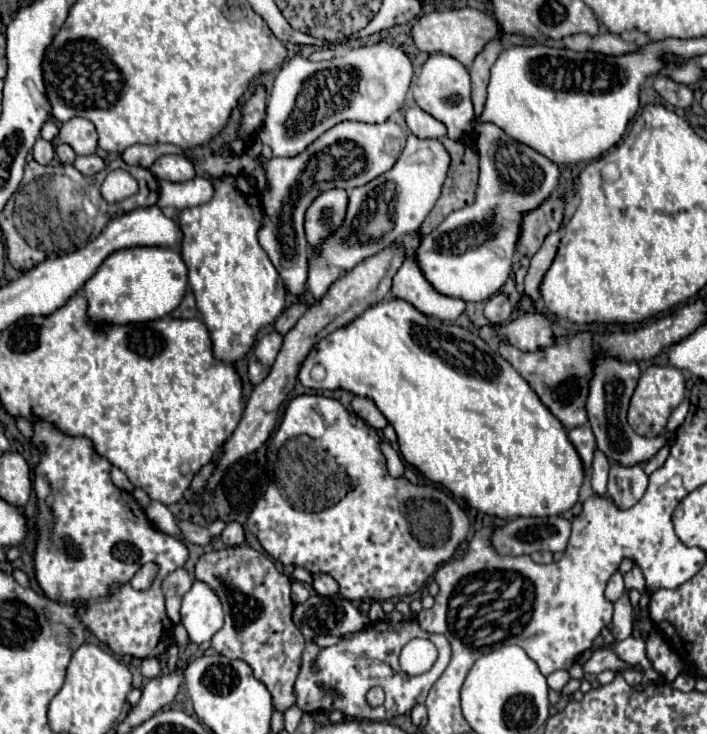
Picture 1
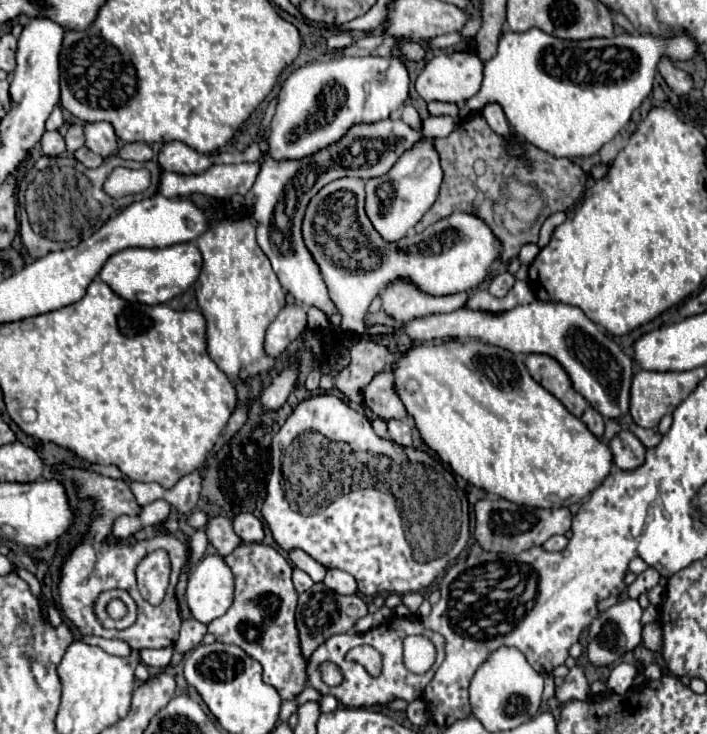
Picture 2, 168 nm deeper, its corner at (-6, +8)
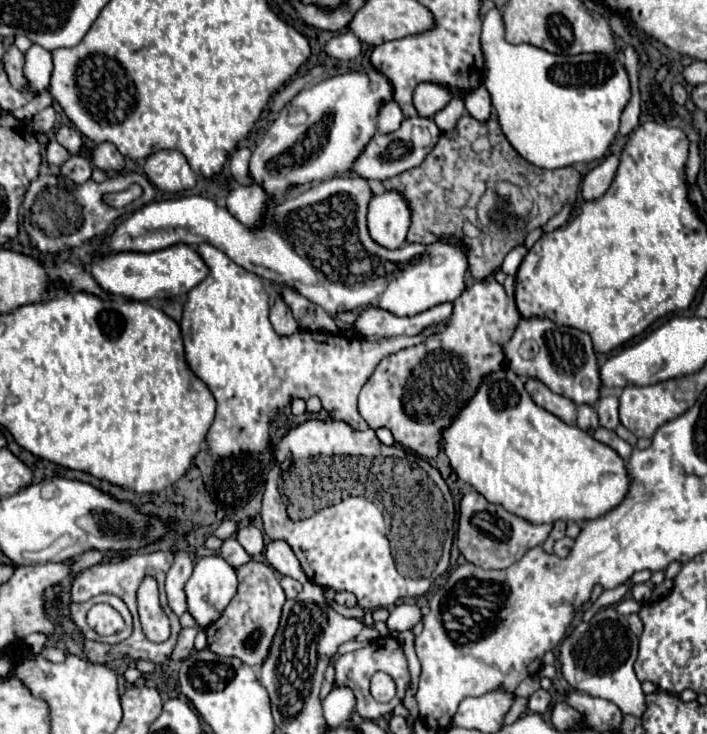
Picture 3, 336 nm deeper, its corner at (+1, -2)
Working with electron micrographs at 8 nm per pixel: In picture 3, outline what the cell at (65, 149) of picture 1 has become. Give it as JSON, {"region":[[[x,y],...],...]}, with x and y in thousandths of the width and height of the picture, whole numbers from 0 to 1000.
{"region":[[[89,172],[89,174],[81,177],[81,193],[83,193],[98,210],[109,210],[112,202],[115,202],[115,196],[117,196],[115,183],[112,183],[106,174],[95,174],[95,172]]]}

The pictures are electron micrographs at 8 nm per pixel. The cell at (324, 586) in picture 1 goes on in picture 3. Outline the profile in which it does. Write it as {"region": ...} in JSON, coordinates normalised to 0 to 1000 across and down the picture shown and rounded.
{"region":[[[460,801],[460,815],[465,820],[477,820],[482,826],[505,826],[505,815],[496,807],[474,807],[468,801]]]}

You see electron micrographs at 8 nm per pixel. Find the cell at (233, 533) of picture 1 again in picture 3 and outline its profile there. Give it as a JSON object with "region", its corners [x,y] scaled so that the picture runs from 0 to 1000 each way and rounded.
{"region":[[[361,717],[338,719],[335,728],[332,728],[332,733],[335,733],[335,738],[347,747],[347,752],[355,755],[355,757],[369,755],[369,744],[375,744],[375,738],[372,738],[372,728],[369,728]]]}

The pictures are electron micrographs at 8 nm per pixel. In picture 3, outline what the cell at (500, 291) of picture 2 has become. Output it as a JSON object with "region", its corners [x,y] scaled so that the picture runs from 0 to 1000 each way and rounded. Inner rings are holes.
{"region":[[[703,381],[672,384],[641,411],[641,428],[632,450],[607,458],[593,471],[564,477],[536,493],[528,512],[519,518],[519,523],[508,537],[508,564],[516,569],[522,583],[533,586],[545,580],[556,589],[562,605],[581,610],[598,624],[615,624],[624,616],[624,586],[638,578],[649,556],[655,556],[661,545],[675,534],[680,515],[692,507],[709,504],[711,499],[709,471],[726,458],[726,450],[734,436],[737,428],[728,420],[728,409],[714,401],[711,387],[706,387]],[[581,534],[584,534],[584,561],[576,559],[576,545],[581,545]]]}

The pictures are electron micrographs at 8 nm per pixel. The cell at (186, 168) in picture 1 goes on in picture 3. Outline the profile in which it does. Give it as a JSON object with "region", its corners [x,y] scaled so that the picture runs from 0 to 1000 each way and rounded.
{"region":[[[225,204],[208,215],[208,243],[233,262],[256,262],[273,256],[279,243],[253,204]]]}

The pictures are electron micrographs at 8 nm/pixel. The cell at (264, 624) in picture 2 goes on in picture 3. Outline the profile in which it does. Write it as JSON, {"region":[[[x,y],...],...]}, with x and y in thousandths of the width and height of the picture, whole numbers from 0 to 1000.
{"region":[[[355,763],[335,774],[338,801],[310,845],[290,856],[293,883],[310,894],[335,894],[352,907],[369,907],[383,886],[383,872],[395,856],[397,828],[403,823],[403,807],[395,798],[395,785],[380,768]]]}

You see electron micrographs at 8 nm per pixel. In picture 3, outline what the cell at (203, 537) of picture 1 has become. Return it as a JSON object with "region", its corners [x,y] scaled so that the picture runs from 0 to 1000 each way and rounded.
{"region":[[[327,730],[327,733],[321,733],[321,736],[315,736],[315,744],[310,747],[310,752],[307,752],[321,768],[327,768],[330,774],[335,774],[335,771],[344,771],[344,768],[349,768],[352,763],[355,763],[355,757],[344,749],[344,744],[332,736],[332,730]]]}

